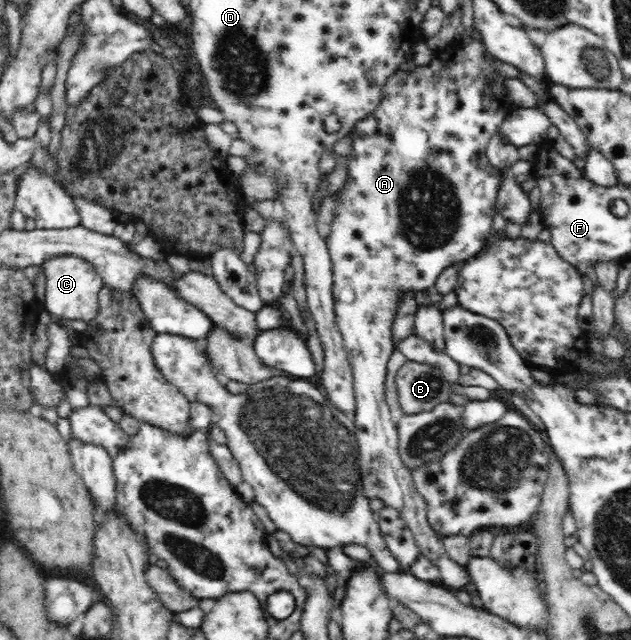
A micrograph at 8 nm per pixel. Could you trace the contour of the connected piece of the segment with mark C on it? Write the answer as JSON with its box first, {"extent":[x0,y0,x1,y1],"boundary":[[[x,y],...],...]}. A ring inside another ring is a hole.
{"extent":[40,255,104,320],"boundary":[[[63,255],[44,260],[40,265],[46,278],[44,307],[53,317],[65,317],[69,320],[95,318],[97,314],[98,292],[104,285],[101,276],[89,261],[75,255]]]}

